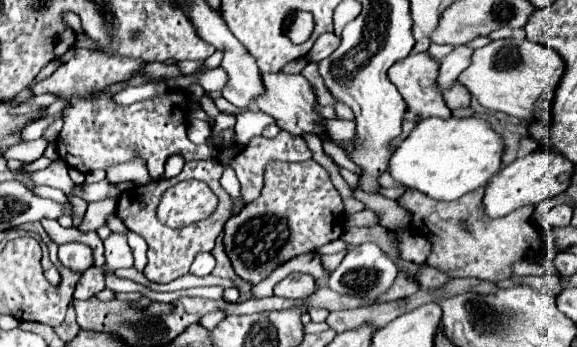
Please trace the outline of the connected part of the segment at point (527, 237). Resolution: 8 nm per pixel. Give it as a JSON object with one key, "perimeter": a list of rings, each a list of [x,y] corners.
{"perimeter":[[[486,186],[468,192],[454,202],[438,202],[410,188],[396,200],[410,212],[410,228],[432,244],[432,252],[426,260],[432,268],[438,268],[452,278],[474,276],[498,282],[512,276],[512,262],[522,260],[534,246],[540,246],[540,234],[534,232],[534,226],[530,224],[534,206],[522,206],[502,218],[490,218],[482,206],[484,190]]]}

